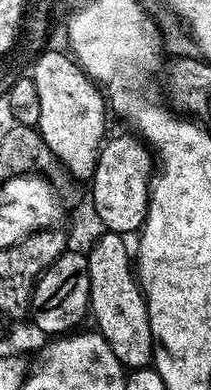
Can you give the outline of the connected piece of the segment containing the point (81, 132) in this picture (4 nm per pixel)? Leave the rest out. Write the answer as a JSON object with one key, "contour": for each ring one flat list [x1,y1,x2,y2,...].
{"contour":[[43,51,32,64,32,77,40,98,40,120,37,130,44,142,48,142,48,150,56,154,62,167,67,168,75,180,86,182,94,175,98,151,108,136,106,97,101,87,78,65,73,55,65,51,45,52]]}

